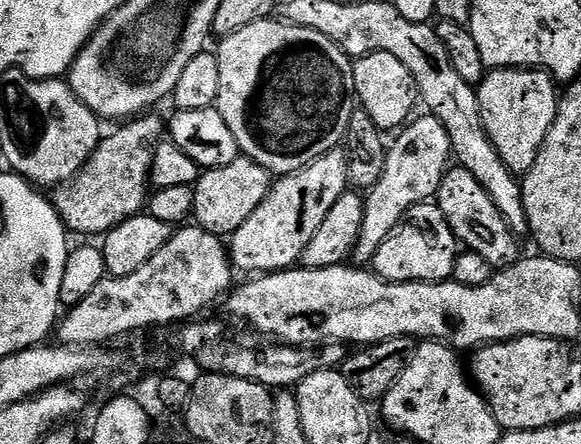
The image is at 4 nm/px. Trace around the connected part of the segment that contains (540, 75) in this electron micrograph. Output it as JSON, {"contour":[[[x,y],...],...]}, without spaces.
{"contour":[[[498,67],[489,70],[476,87],[478,109],[482,113],[482,125],[498,155],[511,169],[513,175],[522,177],[534,169],[542,141],[554,125],[558,113],[560,95],[558,84],[546,71],[530,67]]]}

